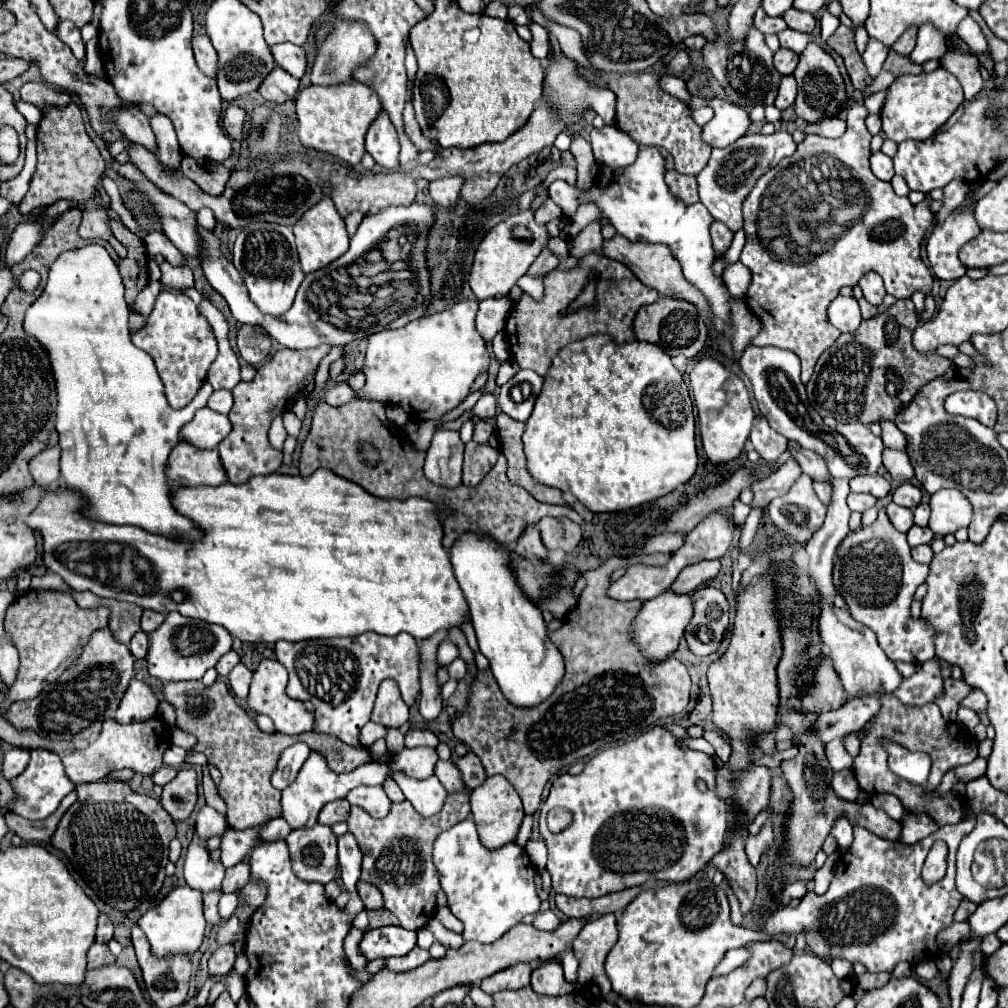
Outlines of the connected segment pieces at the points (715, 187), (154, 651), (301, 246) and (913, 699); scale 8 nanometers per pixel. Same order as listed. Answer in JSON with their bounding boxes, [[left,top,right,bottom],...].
[[697,131,797,233],[149,611,233,681],[293,183,349,275],[895,657,943,705]]

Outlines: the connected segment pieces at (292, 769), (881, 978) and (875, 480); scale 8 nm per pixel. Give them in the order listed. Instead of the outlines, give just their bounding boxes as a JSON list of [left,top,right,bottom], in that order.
[[271,743,311,791],[857,973,891,989],[849,475,891,499]]

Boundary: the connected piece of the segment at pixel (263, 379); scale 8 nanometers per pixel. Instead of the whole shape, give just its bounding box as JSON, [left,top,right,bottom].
[217,345,331,485]

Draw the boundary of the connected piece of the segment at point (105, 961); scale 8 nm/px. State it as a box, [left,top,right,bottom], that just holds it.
[87,943,115,969]

